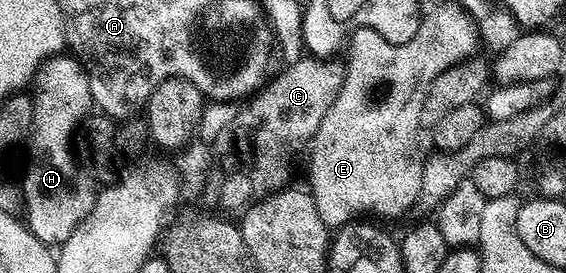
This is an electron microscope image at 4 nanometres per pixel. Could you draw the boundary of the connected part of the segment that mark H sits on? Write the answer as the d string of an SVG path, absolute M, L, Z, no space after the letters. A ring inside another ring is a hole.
M56 55L40 62L33 76L33 89L34 85L35 93L30 94L33 105L29 134L31 158L27 161L27 174L21 178L27 204L25 224L37 239L49 247L58 247L73 235L95 202L96 186L91 186L71 150L71 140L88 120L93 102L87 72L71 55Z

